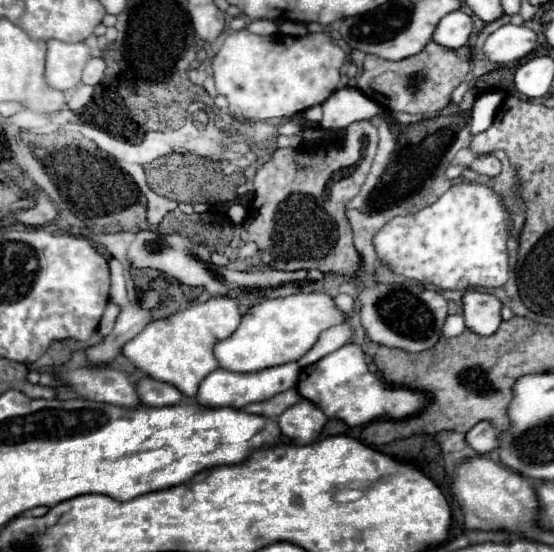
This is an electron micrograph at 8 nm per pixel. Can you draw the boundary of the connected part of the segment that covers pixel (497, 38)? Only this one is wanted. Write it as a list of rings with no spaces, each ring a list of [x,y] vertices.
[[[502,25],[494,33],[490,33],[484,41],[482,53],[492,63],[510,63],[524,59],[538,43],[538,37],[528,27]]]

